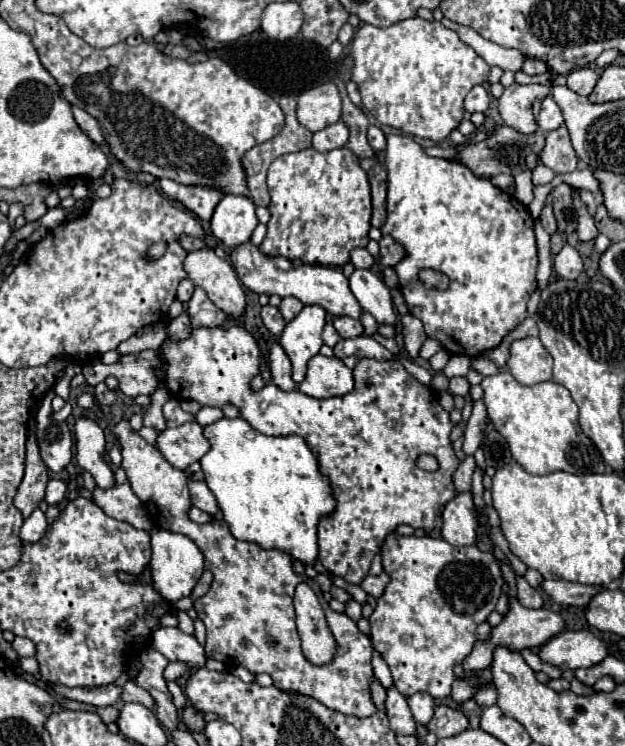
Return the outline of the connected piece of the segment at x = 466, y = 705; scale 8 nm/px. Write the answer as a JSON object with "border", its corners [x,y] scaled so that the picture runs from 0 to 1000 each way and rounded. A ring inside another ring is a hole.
{"border":[[[746,938],[746,941],[739,941],[739,944],[736,944],[736,954],[749,962],[749,968],[752,968],[752,973],[755,973],[755,976],[765,976],[768,957],[771,957],[771,952],[765,949],[765,944],[758,944],[755,938]]]}

